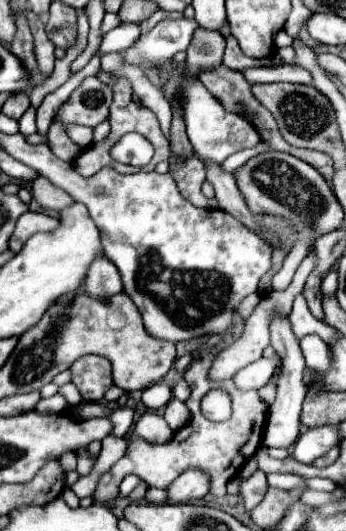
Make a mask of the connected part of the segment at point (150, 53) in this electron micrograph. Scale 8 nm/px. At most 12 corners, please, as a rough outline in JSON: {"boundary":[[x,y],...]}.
{"boundary":[[165,19],[123,55],[133,65],[185,51],[193,19]]}

